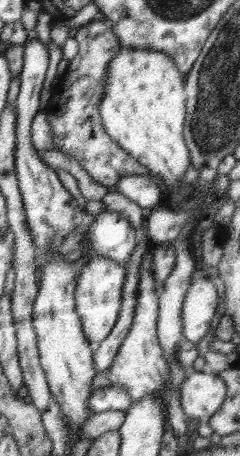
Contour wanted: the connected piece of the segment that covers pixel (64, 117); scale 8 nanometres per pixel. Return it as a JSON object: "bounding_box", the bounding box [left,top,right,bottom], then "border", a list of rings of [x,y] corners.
{"bounding_box":[44,17,161,186],"border":[[[100,17],[93,19],[91,22],[80,26],[74,39],[78,41],[78,54],[68,63],[66,71],[60,75],[59,83],[51,90],[49,102],[44,111],[48,115],[48,121],[52,126],[51,135],[55,146],[62,148],[66,153],[72,156],[80,165],[81,168],[90,177],[104,186],[113,186],[118,183],[121,177],[125,175],[145,175],[156,179],[160,183],[161,178],[155,177],[149,173],[149,169],[140,165],[129,153],[126,153],[118,143],[106,134],[106,130],[99,114],[99,105],[103,98],[105,88],[105,75],[107,75],[107,67],[114,59],[114,56],[119,50],[118,38],[112,33],[111,22],[101,19]]]}

